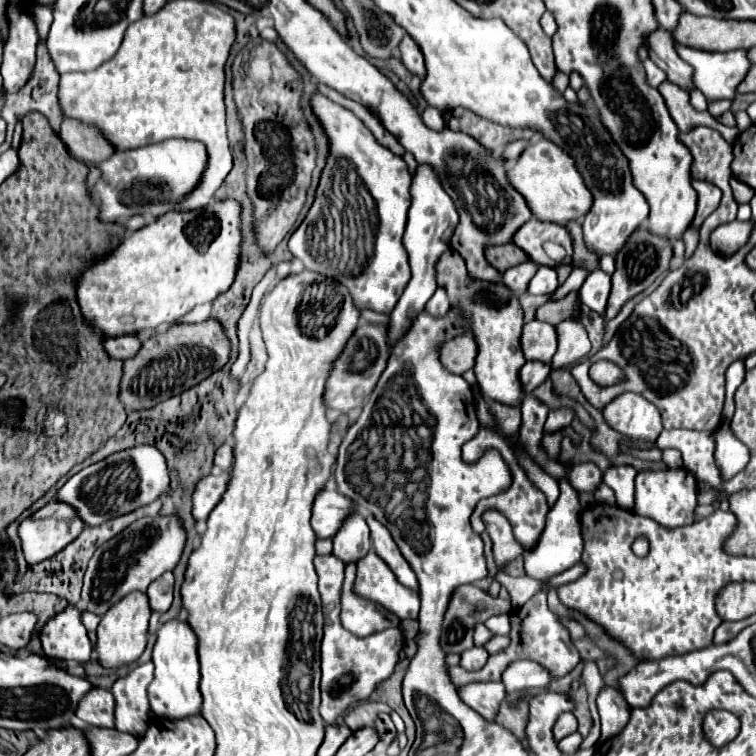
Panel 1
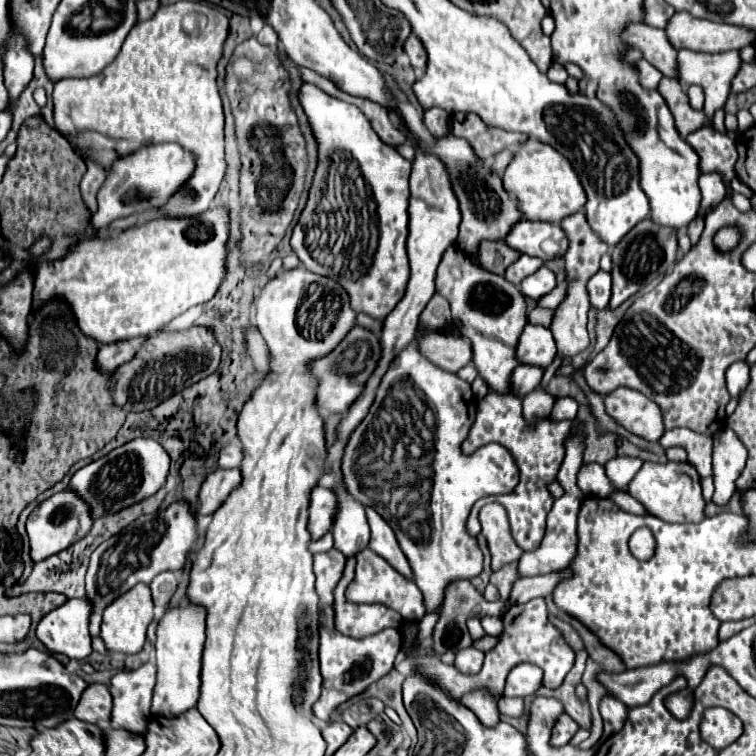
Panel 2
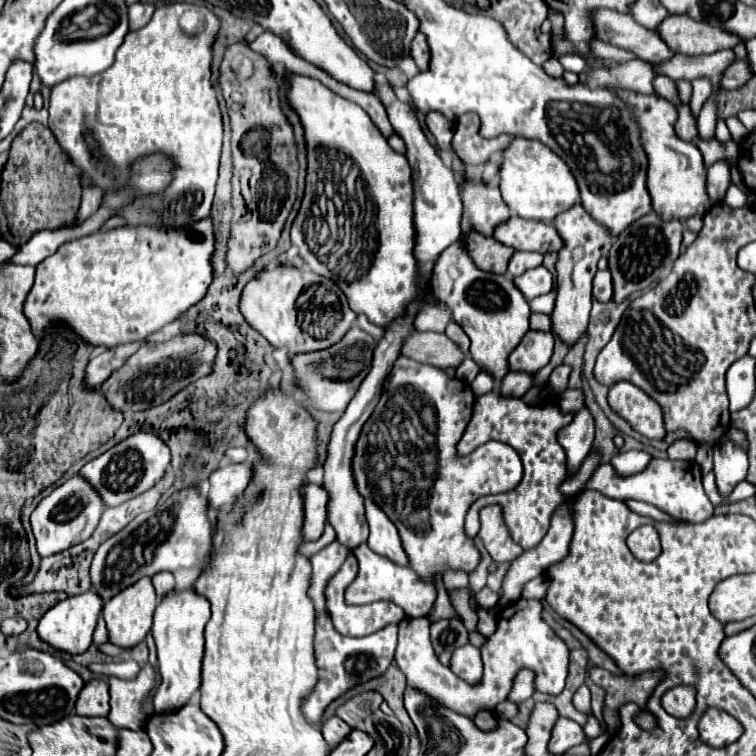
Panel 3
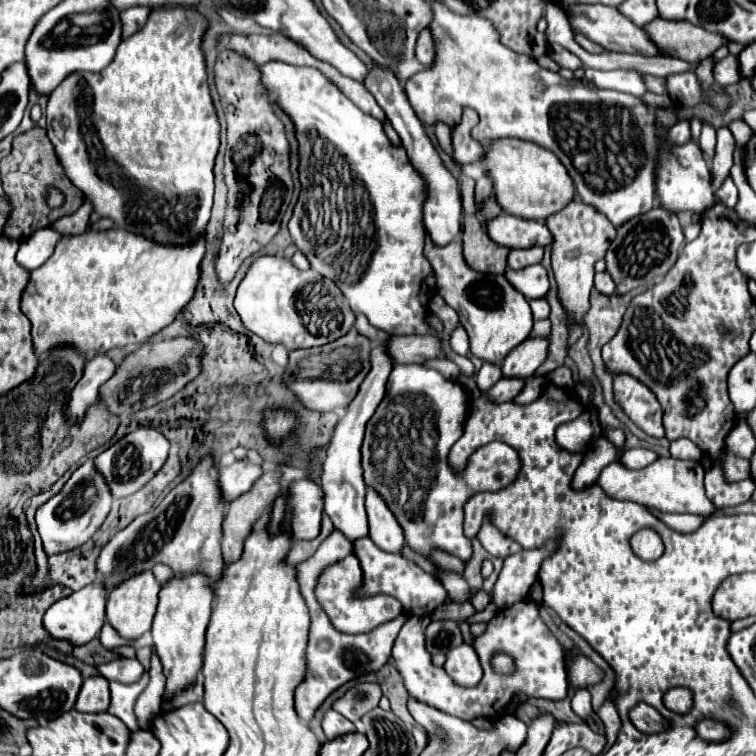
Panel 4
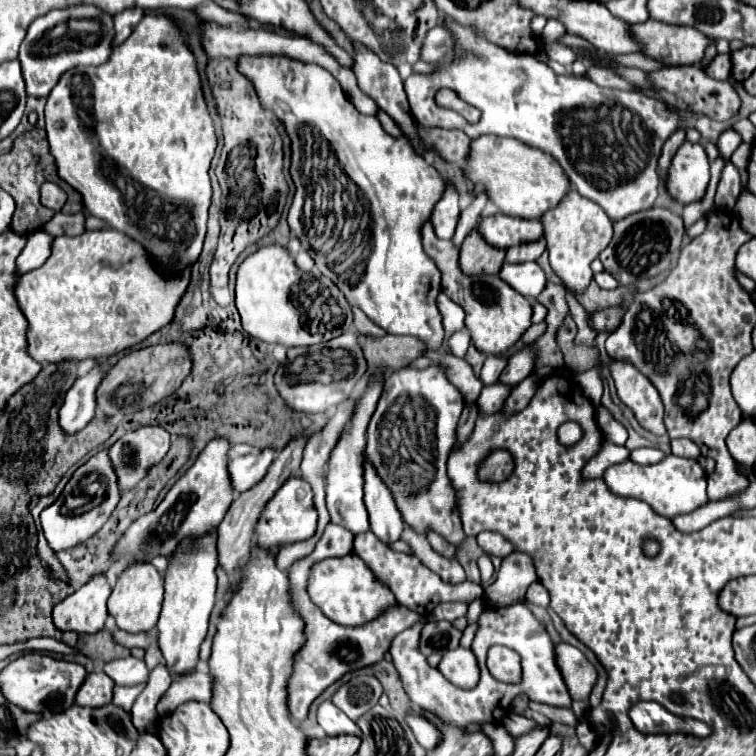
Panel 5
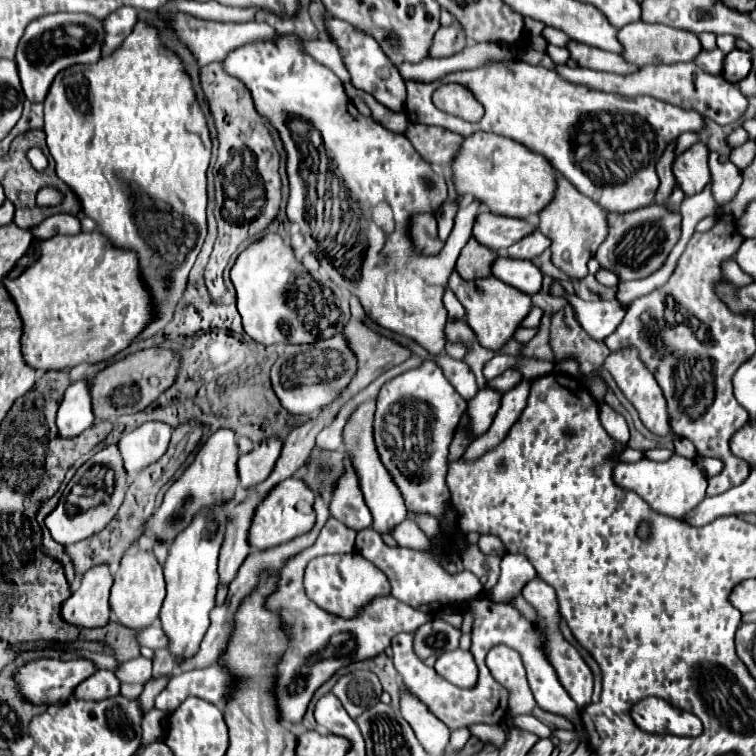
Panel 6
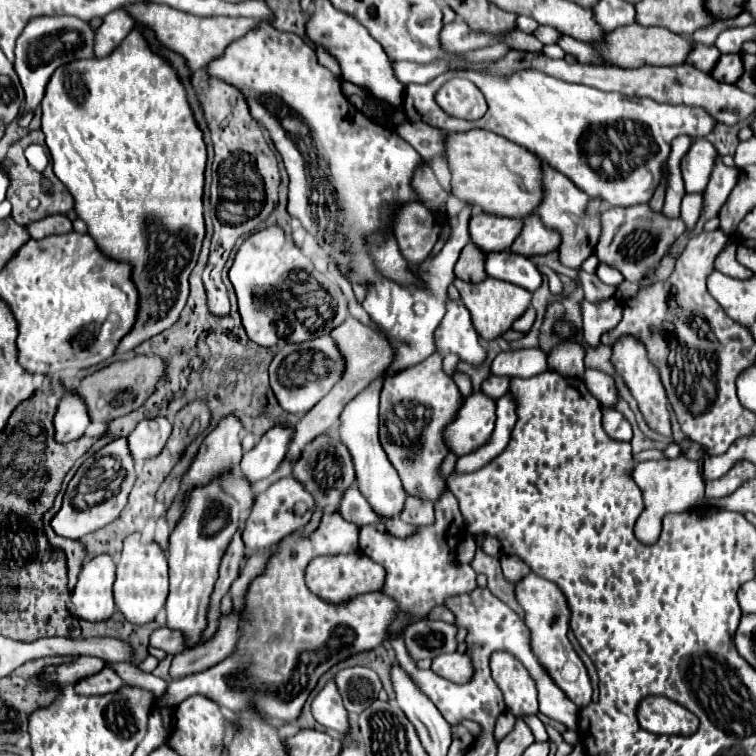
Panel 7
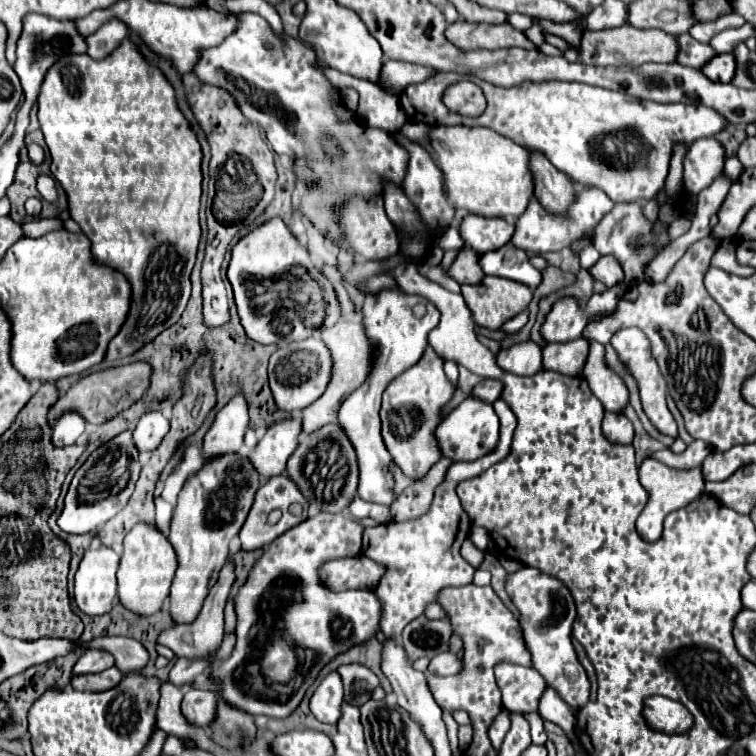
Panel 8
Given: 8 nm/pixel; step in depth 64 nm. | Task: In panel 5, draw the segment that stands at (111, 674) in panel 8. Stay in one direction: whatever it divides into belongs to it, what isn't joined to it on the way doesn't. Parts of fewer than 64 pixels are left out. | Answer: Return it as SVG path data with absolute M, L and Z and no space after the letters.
M104 672L88 674L76 694L76 704L88 708L100 708L112 700L112 688L114 682Z

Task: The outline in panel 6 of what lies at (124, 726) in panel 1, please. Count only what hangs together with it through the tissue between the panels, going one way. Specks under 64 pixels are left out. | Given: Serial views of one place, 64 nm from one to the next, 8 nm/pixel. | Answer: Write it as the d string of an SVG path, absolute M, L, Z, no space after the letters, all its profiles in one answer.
M122 684L120 686L120 696L124 696L126 700L134 700L134 698L140 696L142 688L144 688L142 684Z

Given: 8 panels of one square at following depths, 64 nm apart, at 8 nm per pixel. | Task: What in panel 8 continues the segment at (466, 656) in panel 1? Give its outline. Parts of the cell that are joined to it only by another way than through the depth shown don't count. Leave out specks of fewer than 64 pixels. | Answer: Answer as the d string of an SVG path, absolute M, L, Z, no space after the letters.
M452 652L438 654L438 656L434 656L430 660L428 672L438 674L438 676L454 676L454 674L460 674L462 672L462 660L456 654L452 654Z

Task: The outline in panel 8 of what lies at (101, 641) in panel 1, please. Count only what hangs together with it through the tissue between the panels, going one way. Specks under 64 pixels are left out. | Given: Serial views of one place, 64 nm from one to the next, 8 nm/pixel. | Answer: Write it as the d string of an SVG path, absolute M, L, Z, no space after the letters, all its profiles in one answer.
M140 522L134 526L124 538L124 554L120 558L118 568L118 600L120 604L138 614L138 616L152 616L156 614L170 590L170 582L174 576L174 548L170 546L168 538L162 532L156 532L154 526Z

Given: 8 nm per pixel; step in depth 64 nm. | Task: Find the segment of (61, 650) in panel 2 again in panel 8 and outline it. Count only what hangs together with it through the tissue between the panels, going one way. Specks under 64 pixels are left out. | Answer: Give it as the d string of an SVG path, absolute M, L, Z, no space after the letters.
M106 546L86 552L74 584L74 602L84 614L102 616L112 610L118 558L120 556Z

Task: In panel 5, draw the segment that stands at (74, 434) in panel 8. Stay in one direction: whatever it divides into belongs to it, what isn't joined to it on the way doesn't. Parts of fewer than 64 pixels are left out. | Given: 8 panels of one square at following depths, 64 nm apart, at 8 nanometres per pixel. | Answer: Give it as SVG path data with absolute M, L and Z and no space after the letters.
M96 362L94 368L80 376L74 386L68 390L66 400L60 408L60 426L68 434L74 434L82 430L92 418L94 418L94 408L96 408L96 388L106 376L106 368Z

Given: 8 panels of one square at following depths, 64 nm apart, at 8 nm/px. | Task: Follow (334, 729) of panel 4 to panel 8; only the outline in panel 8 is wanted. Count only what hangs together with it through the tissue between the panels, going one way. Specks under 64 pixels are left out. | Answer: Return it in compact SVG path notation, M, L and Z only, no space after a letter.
M330 672L316 688L310 710L324 724L338 724L342 716L342 680L338 678L338 672Z

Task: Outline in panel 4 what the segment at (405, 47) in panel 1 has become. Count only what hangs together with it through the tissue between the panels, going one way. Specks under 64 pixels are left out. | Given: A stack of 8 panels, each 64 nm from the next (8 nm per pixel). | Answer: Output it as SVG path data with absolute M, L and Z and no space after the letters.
M422 30L418 40L416 40L416 58L422 66L432 66L432 60L434 60L434 42L430 38L430 32L428 30Z

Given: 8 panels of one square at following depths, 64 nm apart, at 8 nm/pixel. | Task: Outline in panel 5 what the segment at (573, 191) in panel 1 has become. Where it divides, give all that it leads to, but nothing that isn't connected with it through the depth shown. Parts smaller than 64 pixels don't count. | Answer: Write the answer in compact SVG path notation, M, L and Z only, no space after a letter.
M482 136L472 140L472 152L466 164L470 182L484 186L500 212L510 216L540 220L544 212L558 206L570 190L570 180L556 158L516 138Z

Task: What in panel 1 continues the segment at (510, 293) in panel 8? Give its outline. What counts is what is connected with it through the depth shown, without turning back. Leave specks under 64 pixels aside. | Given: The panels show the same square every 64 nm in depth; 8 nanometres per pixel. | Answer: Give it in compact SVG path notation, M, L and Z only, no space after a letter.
M446 250L436 262L436 282L438 286L446 288L452 306L464 306L464 316L472 322L472 334L478 342L474 374L484 400L518 408L522 396L522 382L518 378L518 372L520 366L526 364L526 358L520 348L520 334L524 320L518 298L510 294L504 288L504 284L472 282L466 274L462 256L454 250Z

